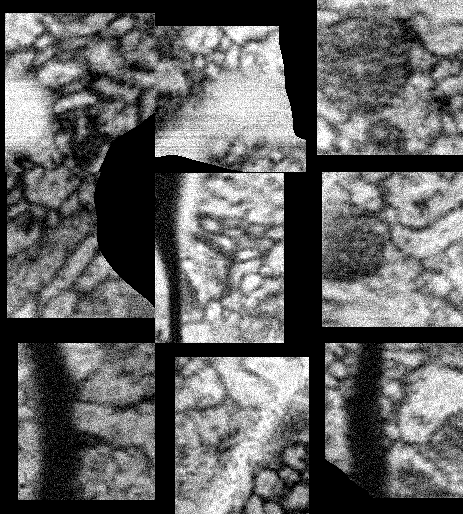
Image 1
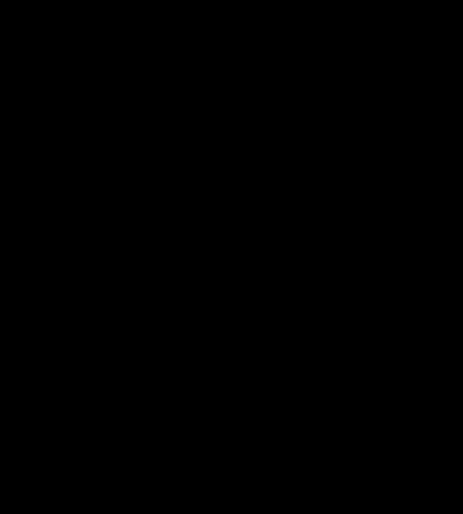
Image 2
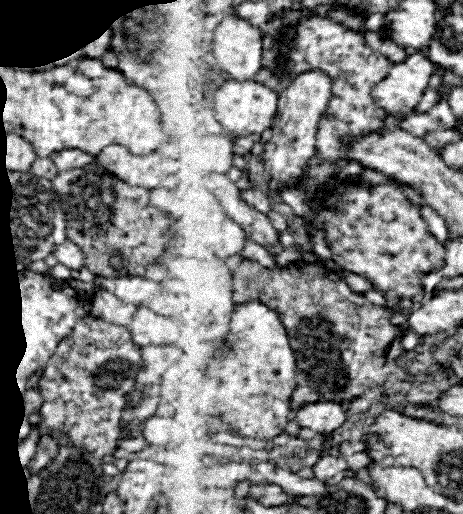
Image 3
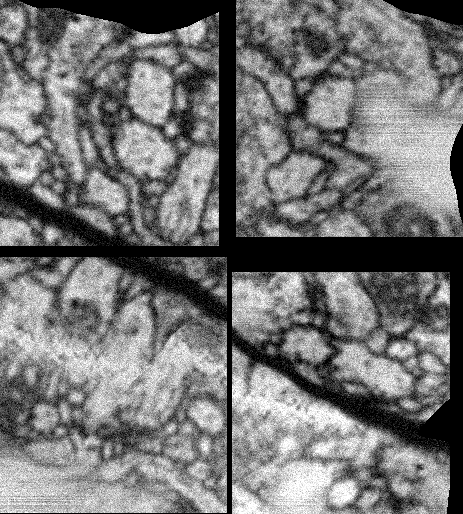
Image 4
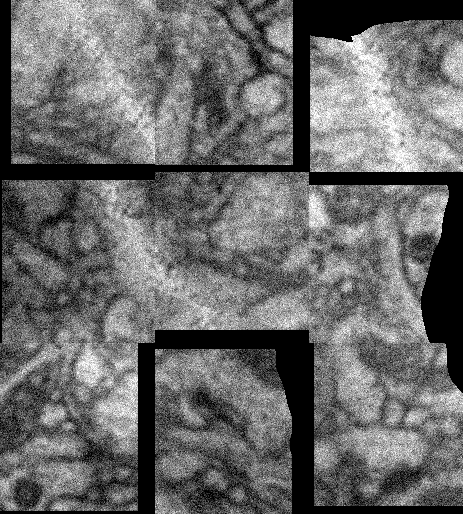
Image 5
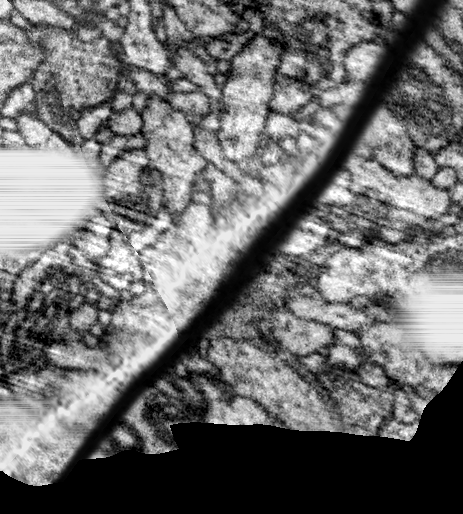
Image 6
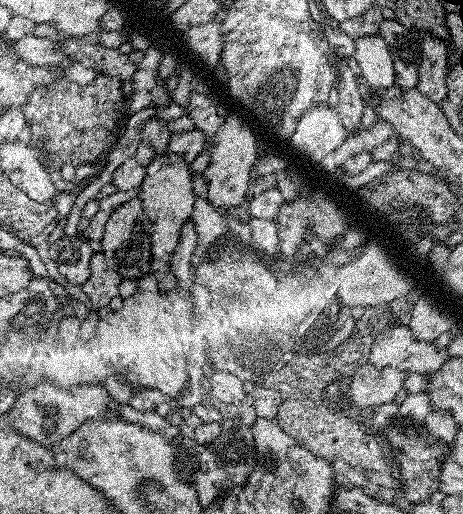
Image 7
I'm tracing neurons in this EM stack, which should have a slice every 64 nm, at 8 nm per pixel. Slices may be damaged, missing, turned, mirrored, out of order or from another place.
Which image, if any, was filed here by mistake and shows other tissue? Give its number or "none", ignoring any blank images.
none

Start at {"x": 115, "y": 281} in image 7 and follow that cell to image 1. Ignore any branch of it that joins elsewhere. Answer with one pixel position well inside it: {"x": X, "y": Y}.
{"x": 294, "y": 457}

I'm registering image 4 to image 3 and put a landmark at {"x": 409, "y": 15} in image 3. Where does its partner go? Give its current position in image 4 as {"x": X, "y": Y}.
{"x": 329, "y": 91}

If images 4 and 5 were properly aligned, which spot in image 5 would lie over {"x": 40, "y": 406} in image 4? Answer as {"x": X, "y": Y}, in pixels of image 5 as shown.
{"x": 46, "y": 405}

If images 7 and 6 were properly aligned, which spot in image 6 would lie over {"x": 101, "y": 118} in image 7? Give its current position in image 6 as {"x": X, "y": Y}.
{"x": 96, "y": 68}

